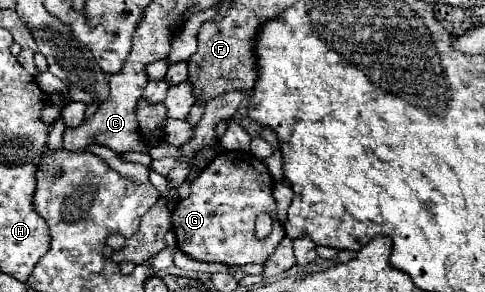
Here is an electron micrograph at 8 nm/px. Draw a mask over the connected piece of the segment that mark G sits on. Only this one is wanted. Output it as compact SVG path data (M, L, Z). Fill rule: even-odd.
M219 152L193 180L191 196L173 210L173 232L179 250L203 262L225 262L229 266L263 264L285 236L281 222L275 218L271 192L273 178L259 158L251 152ZM261 212L273 218L273 230L263 240L255 236L255 218Z

